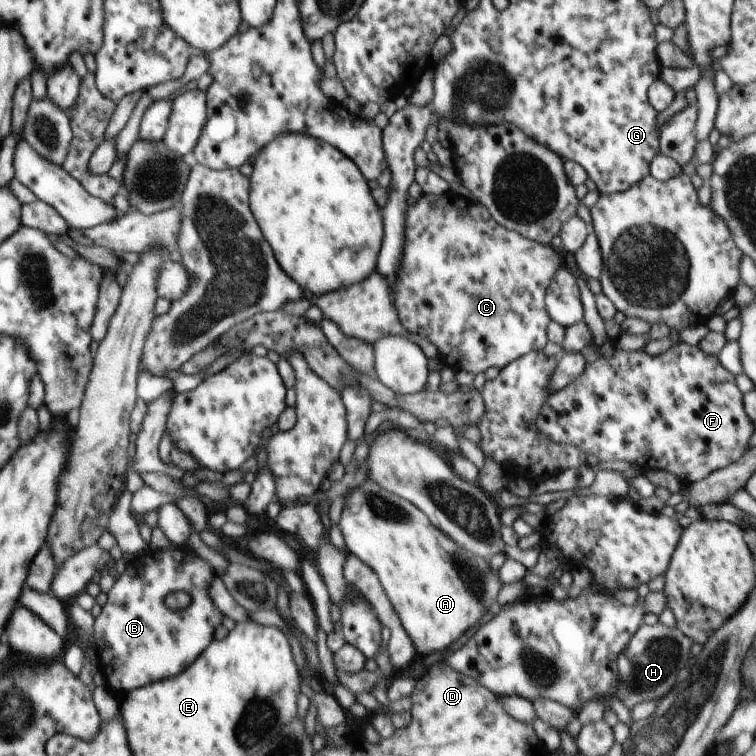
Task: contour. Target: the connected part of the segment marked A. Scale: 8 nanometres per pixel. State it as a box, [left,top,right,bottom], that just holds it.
[338,478,503,660]

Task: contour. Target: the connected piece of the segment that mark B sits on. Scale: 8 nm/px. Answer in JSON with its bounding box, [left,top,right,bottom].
[94,546,224,697]

